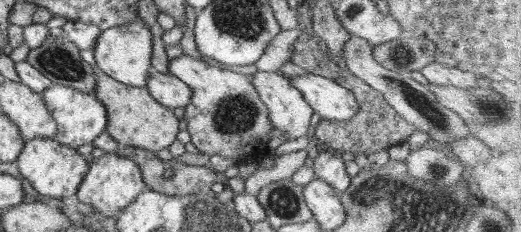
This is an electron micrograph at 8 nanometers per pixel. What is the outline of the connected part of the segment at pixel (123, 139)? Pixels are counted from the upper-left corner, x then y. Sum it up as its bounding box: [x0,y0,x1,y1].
[94,72,179,153]

